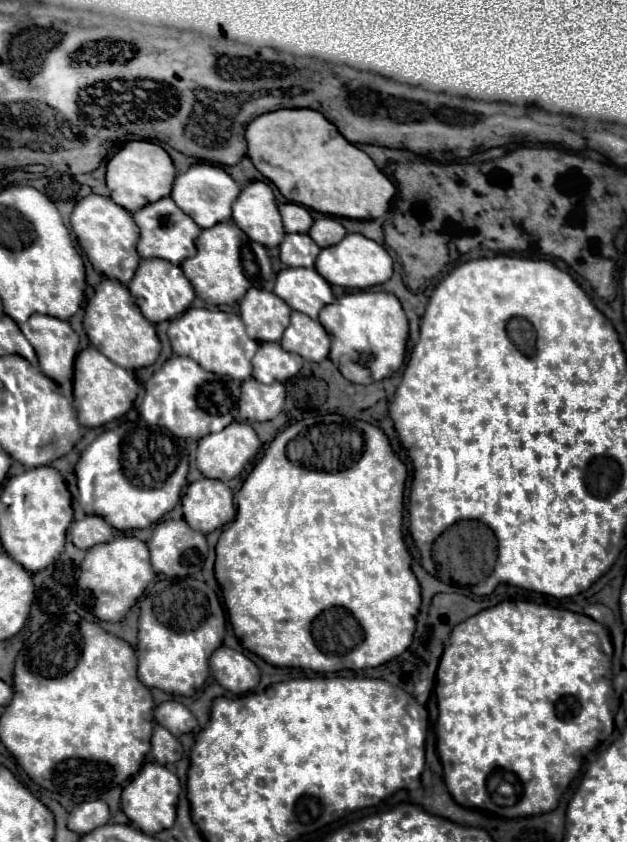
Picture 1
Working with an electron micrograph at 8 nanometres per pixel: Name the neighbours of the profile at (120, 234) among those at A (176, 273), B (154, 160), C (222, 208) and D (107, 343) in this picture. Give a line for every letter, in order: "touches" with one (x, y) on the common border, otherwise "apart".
A: touches (135, 272)
B: touches (118, 204)
C: apart
D: touches (116, 279)

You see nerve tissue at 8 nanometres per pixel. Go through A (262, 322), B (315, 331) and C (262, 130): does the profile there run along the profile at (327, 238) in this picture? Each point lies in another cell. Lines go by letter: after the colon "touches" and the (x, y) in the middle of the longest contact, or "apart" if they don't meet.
A: apart
B: apart
C: touches (332, 216)

